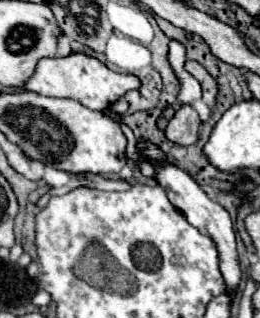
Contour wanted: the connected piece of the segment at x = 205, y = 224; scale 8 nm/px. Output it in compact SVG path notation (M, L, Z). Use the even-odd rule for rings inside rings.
M157 164L157 182L163 186L163 190L167 192L169 200L173 206L177 206L185 218L189 220L191 226L195 226L201 234L209 236L219 250L219 270L225 282L225 294L231 296L231 300L235 300L237 288L241 284L241 264L239 264L239 254L237 254L237 246L235 246L235 232L233 232L233 222L229 218L229 212L207 198L207 194L201 190L201 186L197 186L197 182L193 182L193 178L189 178L187 172L177 170L177 166L165 166L165 164Z

